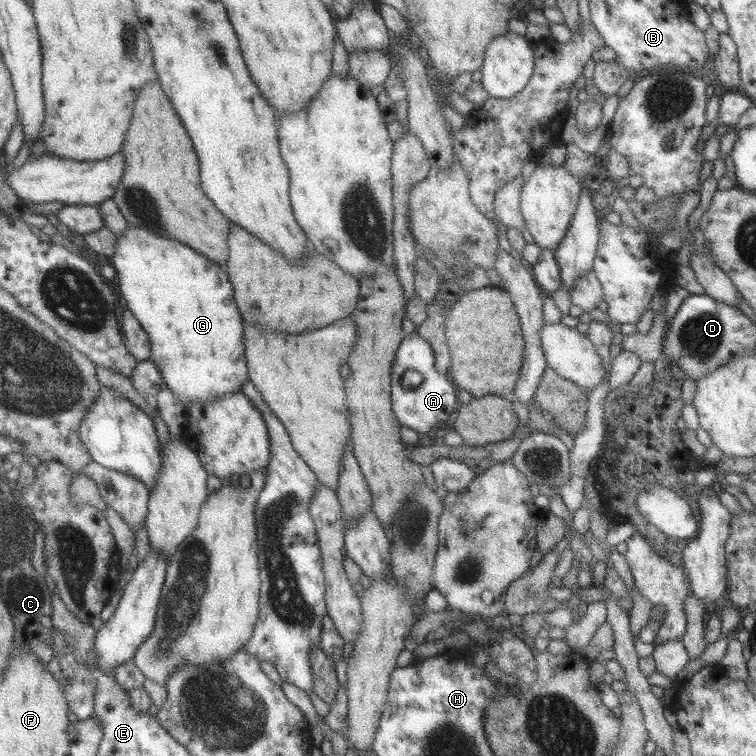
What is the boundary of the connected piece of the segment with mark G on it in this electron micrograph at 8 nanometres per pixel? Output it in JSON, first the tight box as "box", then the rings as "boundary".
{"box":[111,225,248,408],"boundary":[[[128,225],[115,241],[111,264],[115,269],[121,298],[127,310],[147,333],[151,354],[149,359],[161,373],[161,382],[171,389],[184,408],[195,401],[211,401],[219,395],[241,390],[248,380],[244,356],[243,322],[233,299],[233,287],[225,266],[211,262],[199,252],[175,239]]]}

